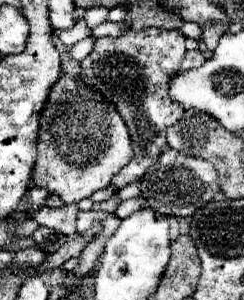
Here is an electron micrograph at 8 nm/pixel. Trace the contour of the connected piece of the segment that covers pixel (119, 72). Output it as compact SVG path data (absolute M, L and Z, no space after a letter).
M146 28L138 32L128 30L118 38L98 38L94 52L80 62L86 84L92 88L96 86L118 106L130 130L134 158L112 178L110 186L114 190L138 182L154 158L166 150L166 130L178 122L184 112L184 108L168 96L170 74L180 68L184 52L184 34L180 30Z

